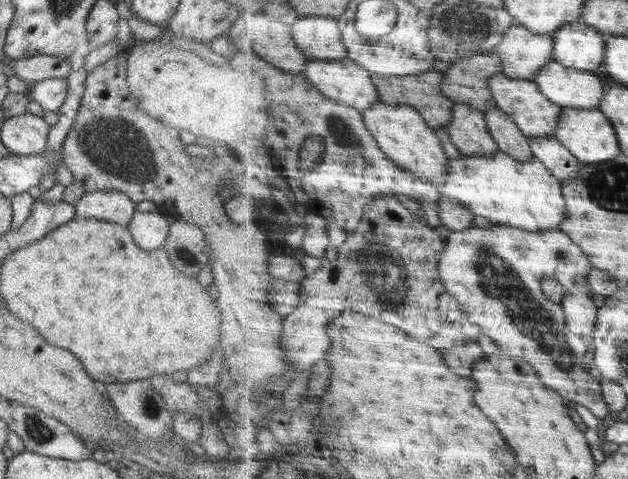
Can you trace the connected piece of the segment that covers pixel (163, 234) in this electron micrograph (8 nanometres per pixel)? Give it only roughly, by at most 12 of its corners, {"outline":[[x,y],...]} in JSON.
{"outline":[[135,211],[127,225],[145,251],[163,248],[170,233],[164,212]]}

